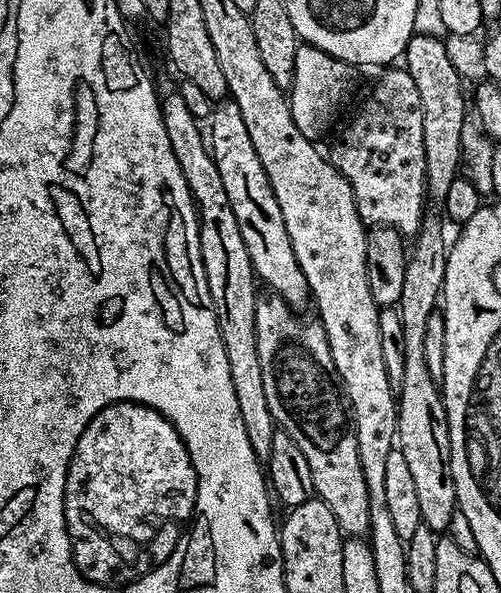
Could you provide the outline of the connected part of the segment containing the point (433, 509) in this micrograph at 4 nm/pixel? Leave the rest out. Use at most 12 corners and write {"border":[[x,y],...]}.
{"border":[[439,209],[425,213],[398,303],[406,339],[398,449],[420,521],[458,513],[444,395],[430,376],[426,320],[450,249]]}

